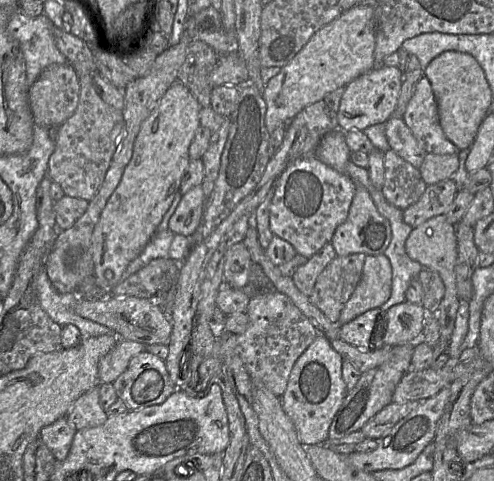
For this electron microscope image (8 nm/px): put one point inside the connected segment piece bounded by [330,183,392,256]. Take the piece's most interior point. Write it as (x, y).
(365, 230)

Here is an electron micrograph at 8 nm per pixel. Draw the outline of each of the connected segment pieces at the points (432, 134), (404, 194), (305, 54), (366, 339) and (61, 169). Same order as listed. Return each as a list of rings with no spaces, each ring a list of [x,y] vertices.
[[[421,77],[415,85],[402,119],[427,153],[459,153],[459,148],[446,137],[440,125],[437,102],[427,77]]]
[[[391,149],[384,152],[384,182],[381,191],[390,204],[404,210],[421,197],[427,186],[419,169]]]
[[[361,4],[344,12],[317,31],[302,50],[262,88],[262,96],[266,103],[265,125],[269,134],[279,125],[288,125],[305,107],[323,100],[330,92],[346,87],[356,78],[373,70],[376,67],[375,43],[374,10]]]
[[[379,308],[371,309],[359,315],[352,321],[340,325],[339,338],[352,346],[369,351],[374,348],[384,347],[382,341],[371,344],[371,338],[374,331],[377,317],[380,316],[380,333],[376,333],[374,340],[381,339],[385,329],[385,312]]]
[[[54,25],[53,35],[58,50],[77,74],[80,93],[74,113],[56,132],[55,149],[48,161],[47,175],[52,182],[62,187],[64,195],[91,201],[102,185],[111,159],[123,137],[123,110],[113,108],[97,93],[93,83],[97,68],[89,45]]]

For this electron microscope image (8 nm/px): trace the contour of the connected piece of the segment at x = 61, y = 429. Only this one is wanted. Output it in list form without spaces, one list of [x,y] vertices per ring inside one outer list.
[[[65,416],[42,428],[39,437],[50,449],[55,460],[63,461],[69,453],[76,432],[77,430],[68,422]]]

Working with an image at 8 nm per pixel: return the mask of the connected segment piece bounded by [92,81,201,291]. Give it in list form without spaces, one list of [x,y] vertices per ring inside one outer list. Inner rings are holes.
[[[176,81],[144,120],[130,162],[108,199],[92,234],[92,258],[96,284],[111,291],[129,265],[156,233],[171,206],[190,162],[189,147],[200,126],[201,106],[190,89]]]

